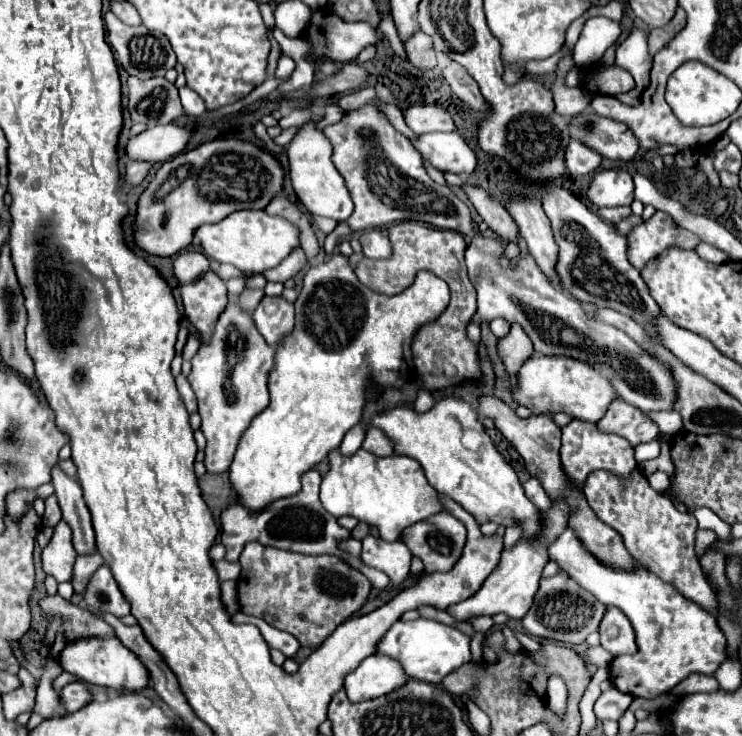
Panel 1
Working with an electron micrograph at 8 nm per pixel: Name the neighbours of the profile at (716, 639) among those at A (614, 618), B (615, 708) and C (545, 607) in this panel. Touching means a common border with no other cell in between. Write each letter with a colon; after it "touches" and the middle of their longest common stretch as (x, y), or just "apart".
A: touches (631, 626)
B: touches (624, 692)
C: touches (584, 588)

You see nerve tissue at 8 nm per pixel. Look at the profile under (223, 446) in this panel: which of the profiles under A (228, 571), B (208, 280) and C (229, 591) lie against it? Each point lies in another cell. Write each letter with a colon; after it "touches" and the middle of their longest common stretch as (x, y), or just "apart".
A: apart
B: touches (220, 316)
C: apart

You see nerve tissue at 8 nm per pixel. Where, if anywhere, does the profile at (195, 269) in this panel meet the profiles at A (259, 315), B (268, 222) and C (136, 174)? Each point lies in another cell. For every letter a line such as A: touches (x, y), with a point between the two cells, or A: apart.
A: apart
B: touches (203, 252)
C: apart

